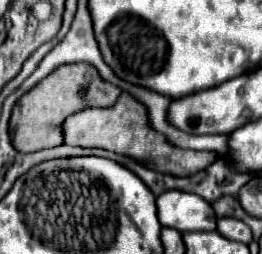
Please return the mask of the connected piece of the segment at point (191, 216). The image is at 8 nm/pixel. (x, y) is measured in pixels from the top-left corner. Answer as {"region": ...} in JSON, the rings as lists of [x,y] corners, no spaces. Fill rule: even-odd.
{"region":[[[170,191],[156,197],[158,219],[164,227],[178,229],[180,233],[188,231],[214,231],[216,213],[208,201],[194,193]]]}

